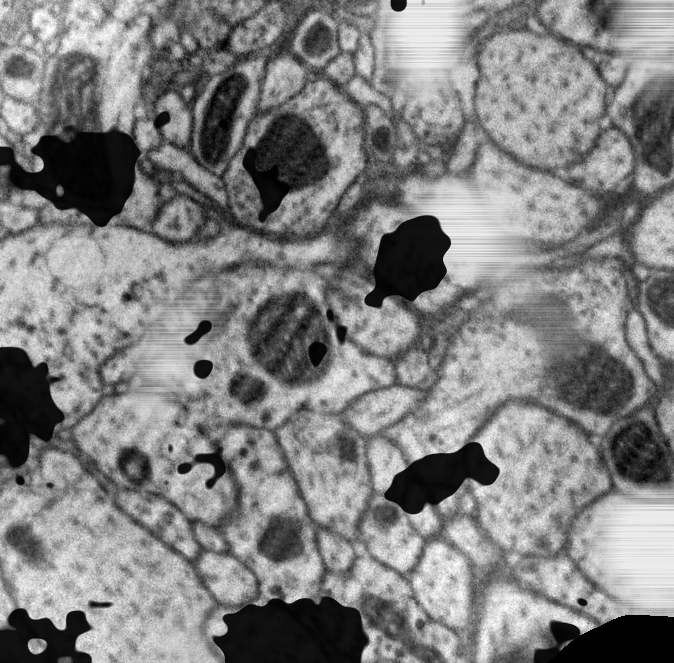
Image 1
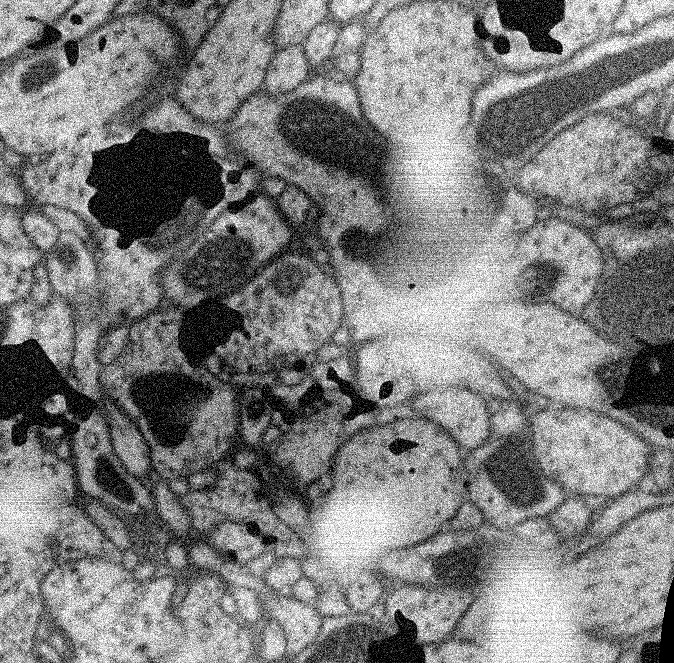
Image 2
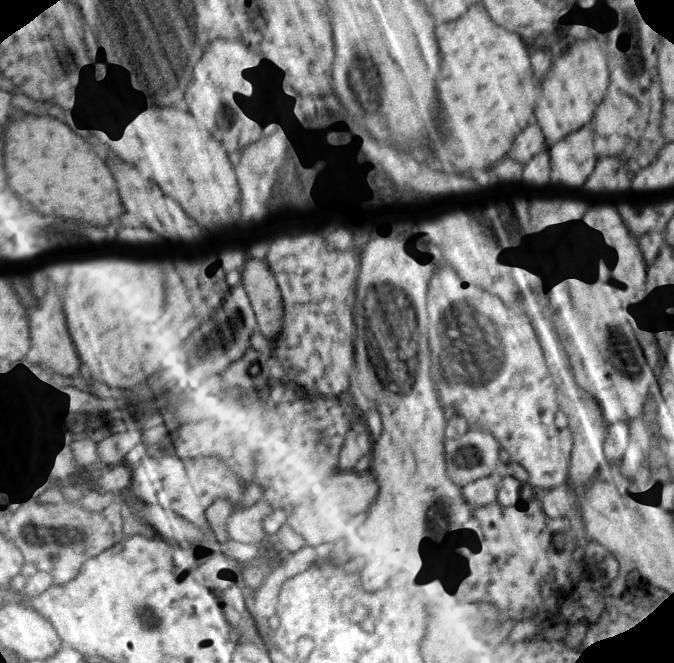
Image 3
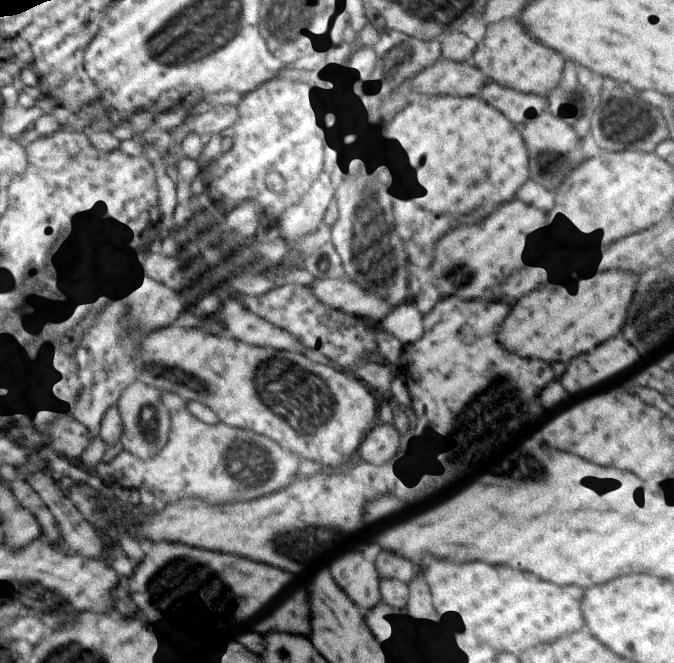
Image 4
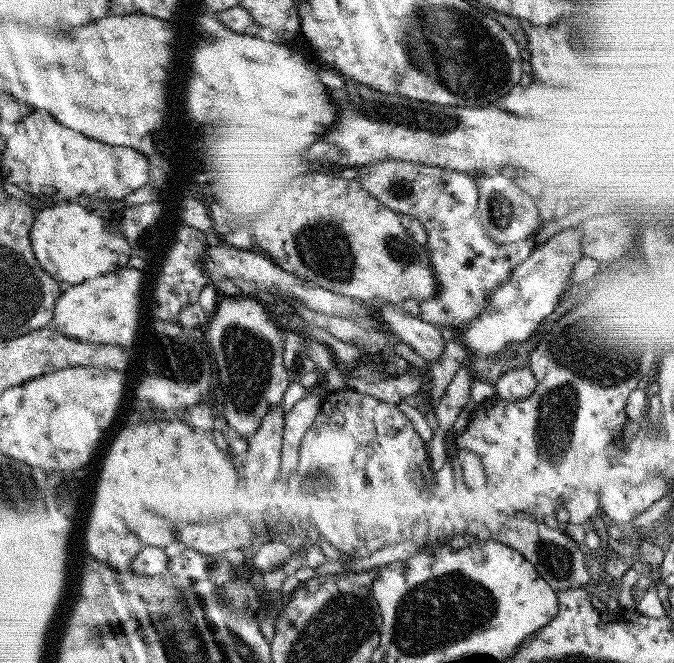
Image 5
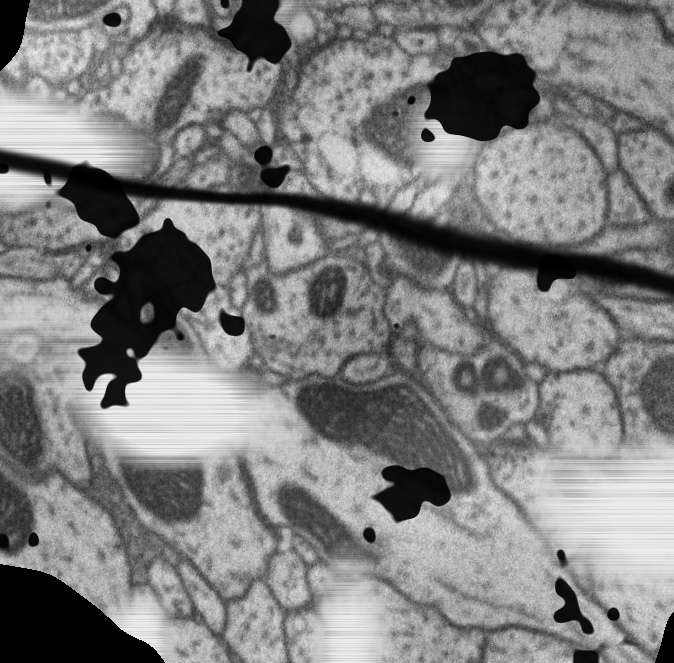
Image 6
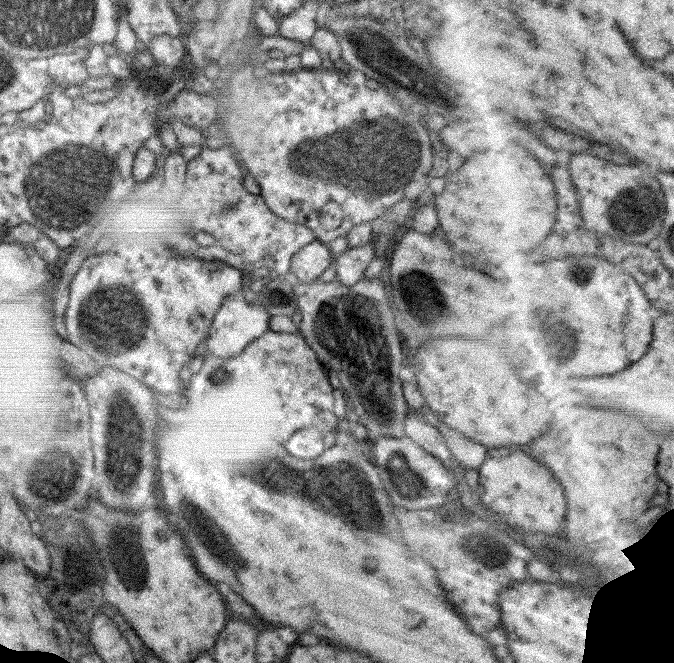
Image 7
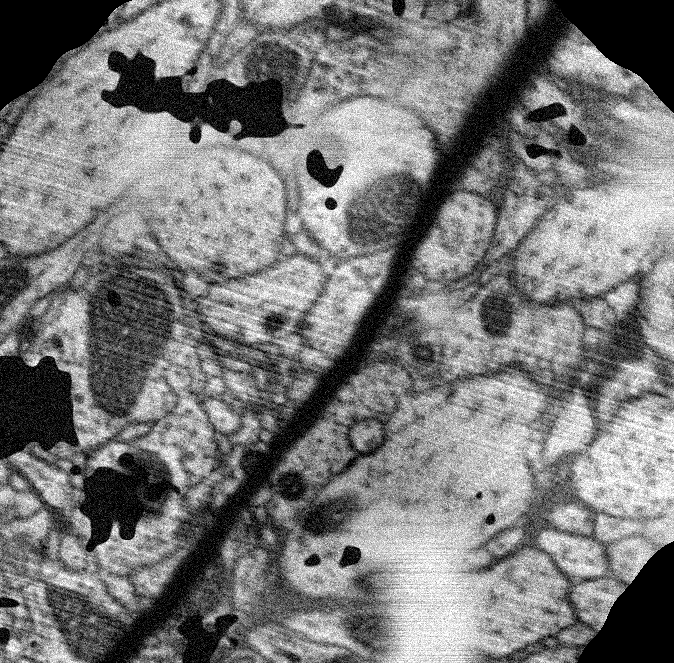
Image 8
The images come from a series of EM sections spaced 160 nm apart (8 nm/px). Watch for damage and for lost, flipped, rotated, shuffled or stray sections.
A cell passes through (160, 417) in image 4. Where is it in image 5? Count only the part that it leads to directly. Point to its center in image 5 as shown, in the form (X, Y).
(510, 215)

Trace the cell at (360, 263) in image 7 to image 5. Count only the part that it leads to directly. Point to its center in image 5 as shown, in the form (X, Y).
(263, 455)

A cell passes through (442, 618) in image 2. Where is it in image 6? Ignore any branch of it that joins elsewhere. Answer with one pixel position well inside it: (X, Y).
(672, 184)

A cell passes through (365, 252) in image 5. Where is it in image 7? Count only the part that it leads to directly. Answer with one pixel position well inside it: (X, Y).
(277, 386)

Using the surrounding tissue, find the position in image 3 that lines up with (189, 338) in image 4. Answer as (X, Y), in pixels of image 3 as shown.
(394, 449)

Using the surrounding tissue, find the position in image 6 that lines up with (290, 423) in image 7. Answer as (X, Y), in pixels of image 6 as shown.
(347, 357)

